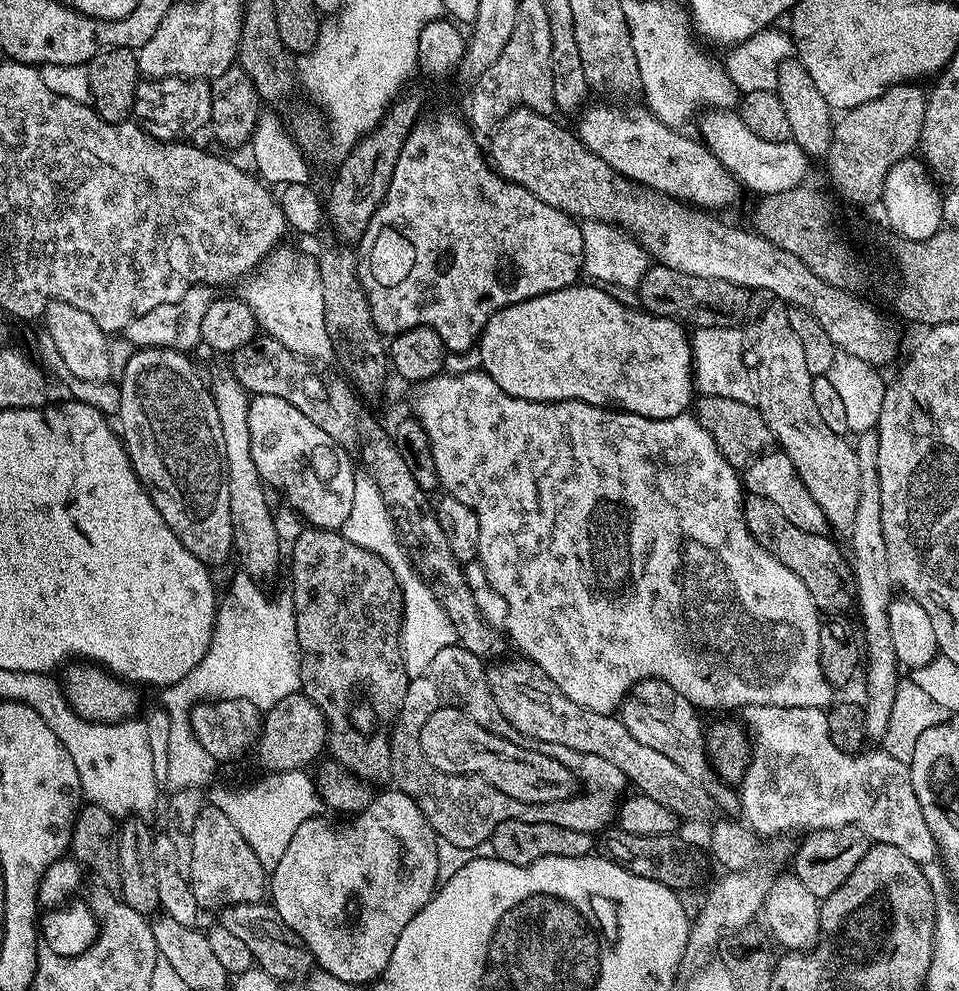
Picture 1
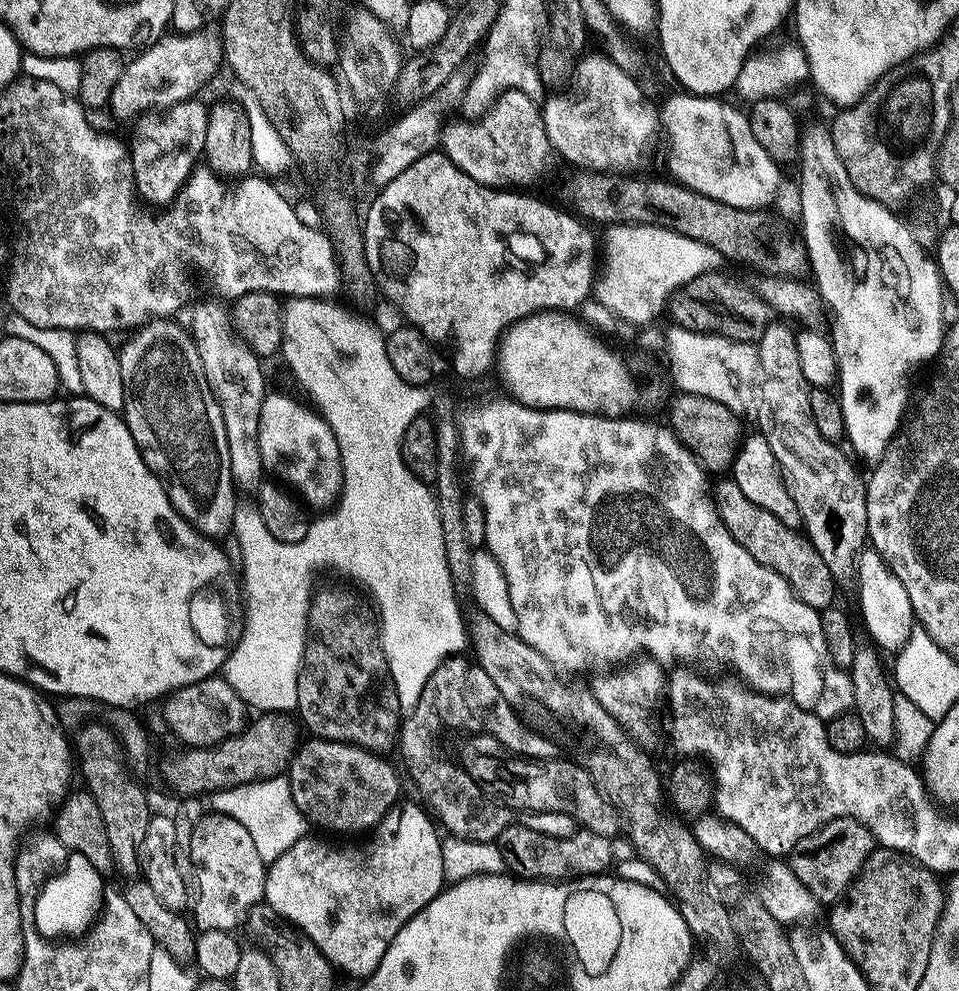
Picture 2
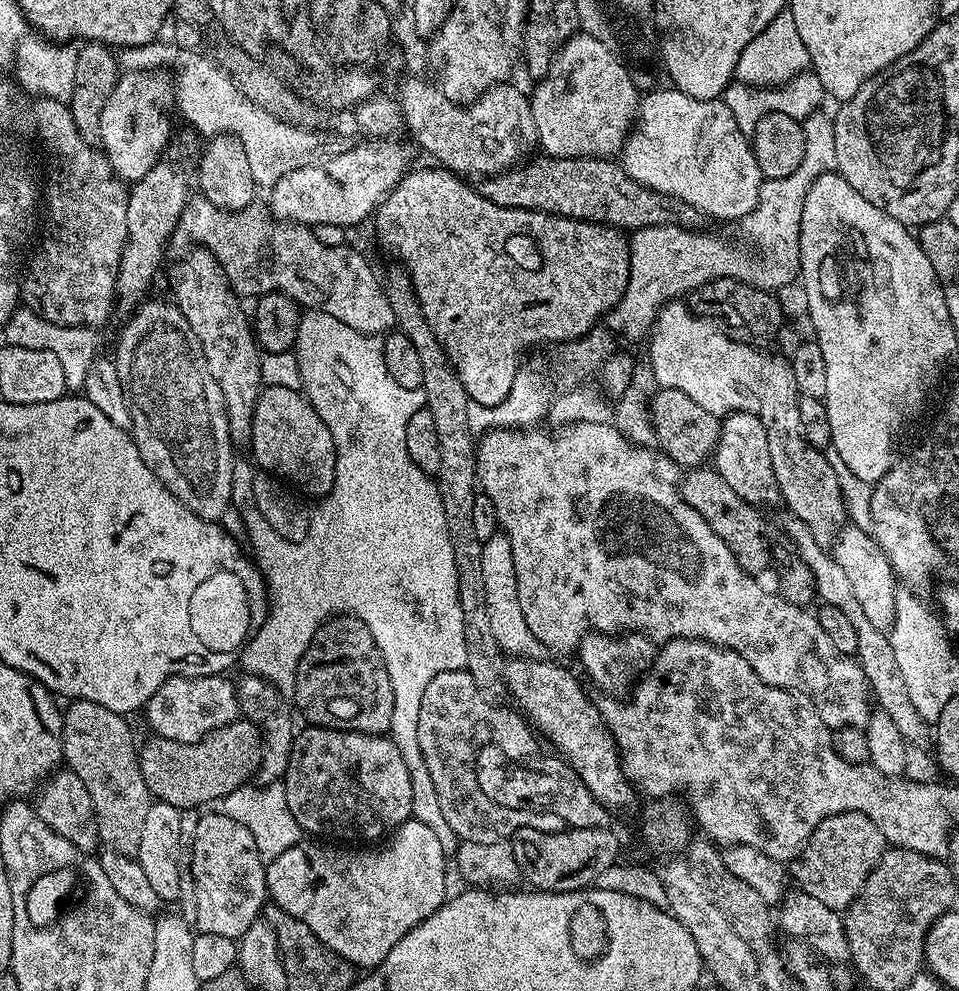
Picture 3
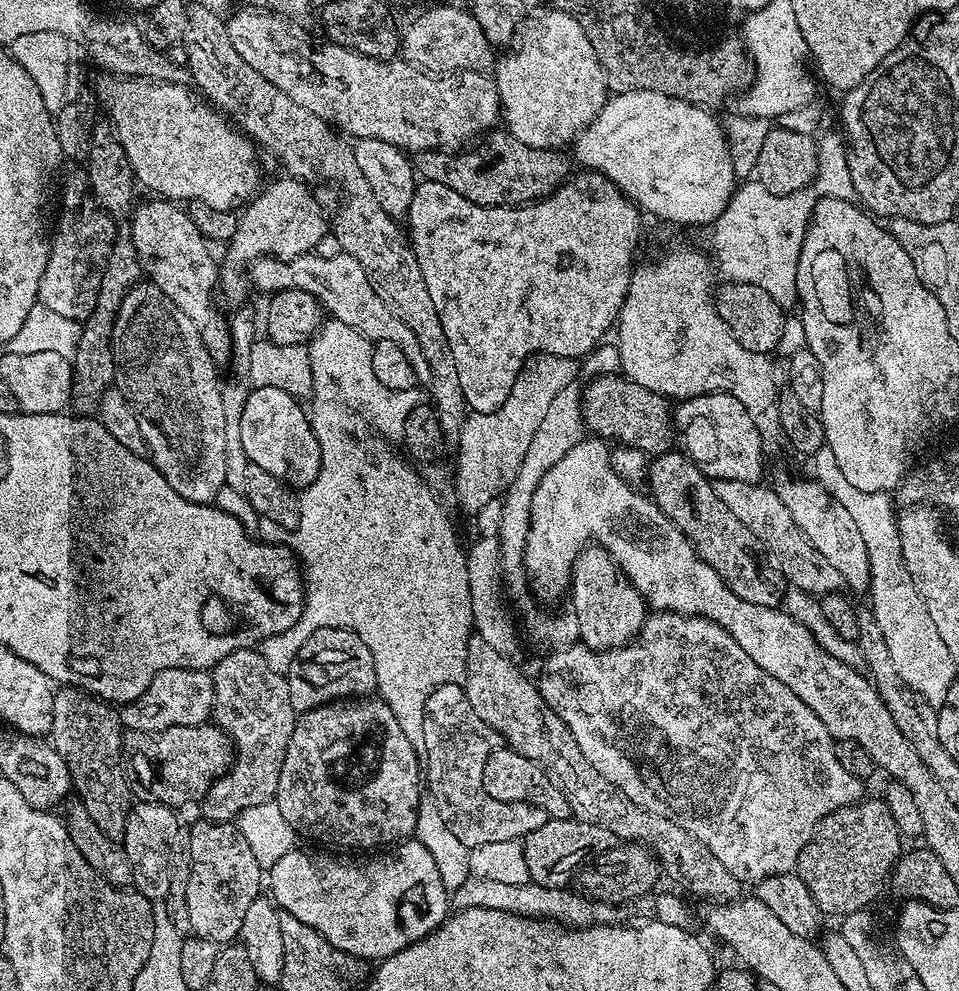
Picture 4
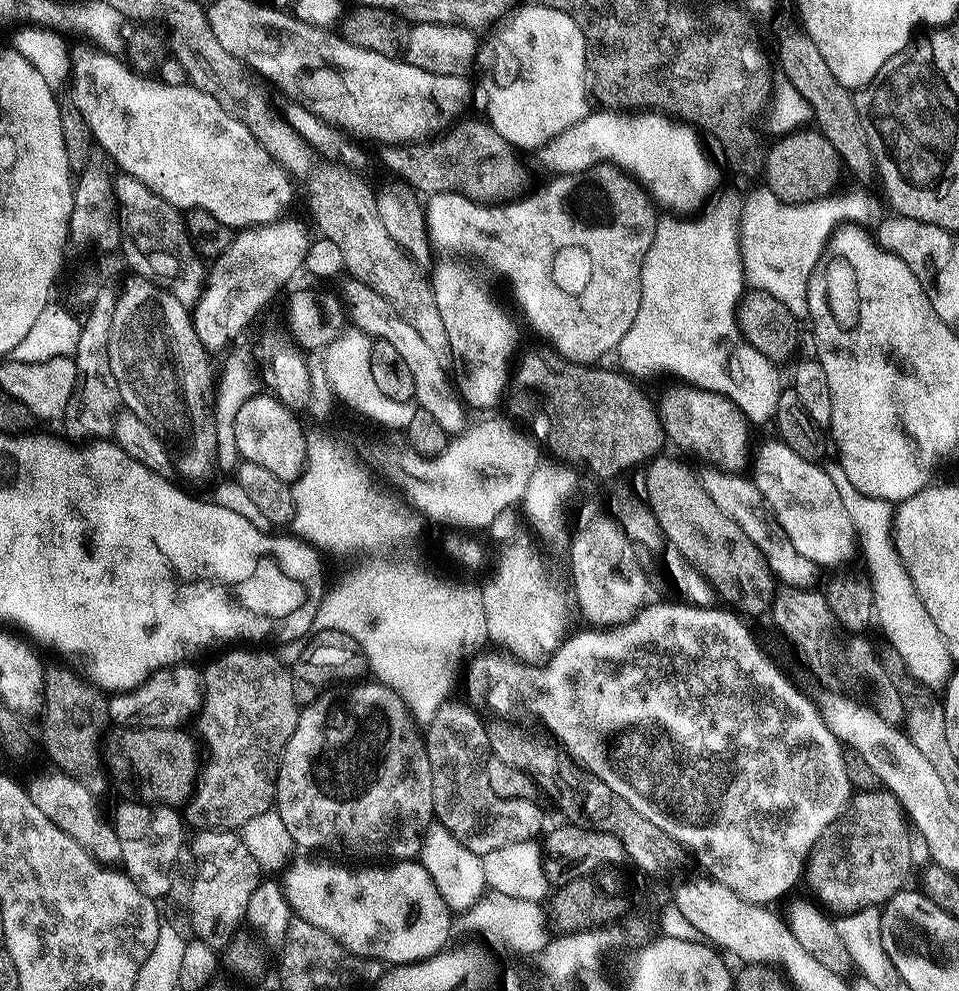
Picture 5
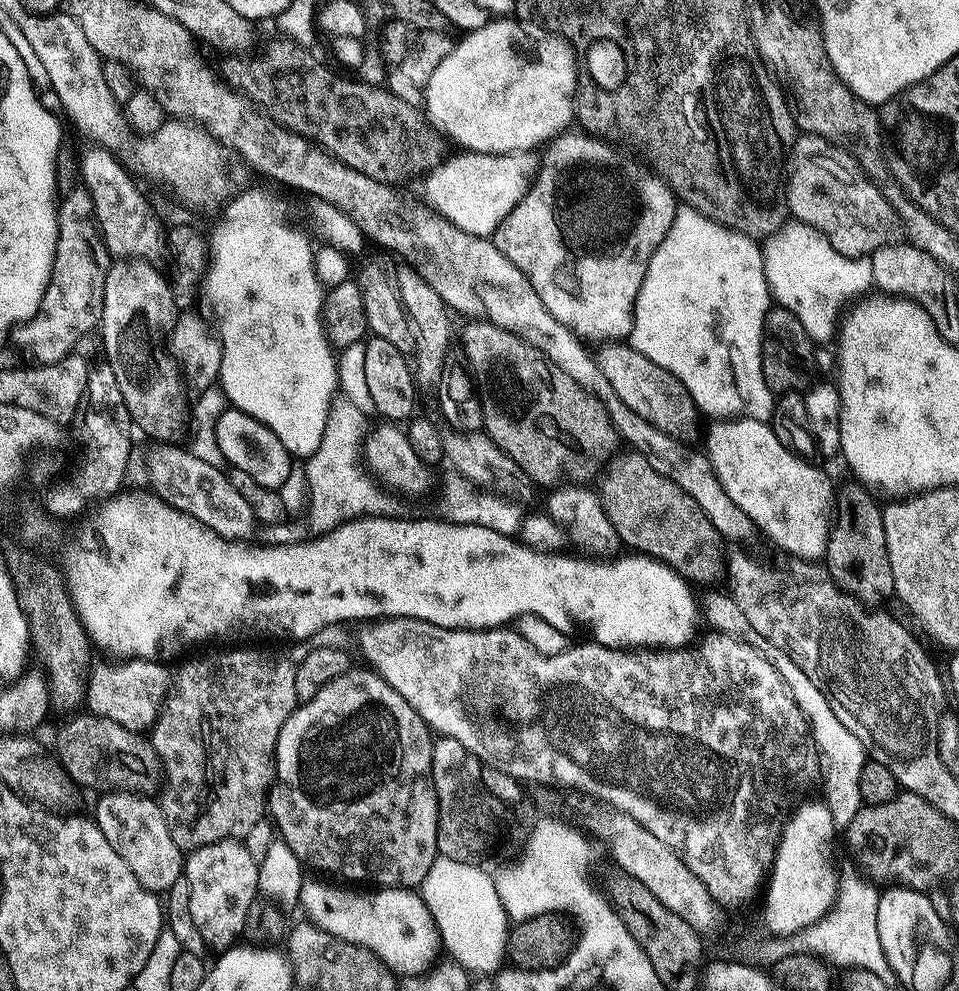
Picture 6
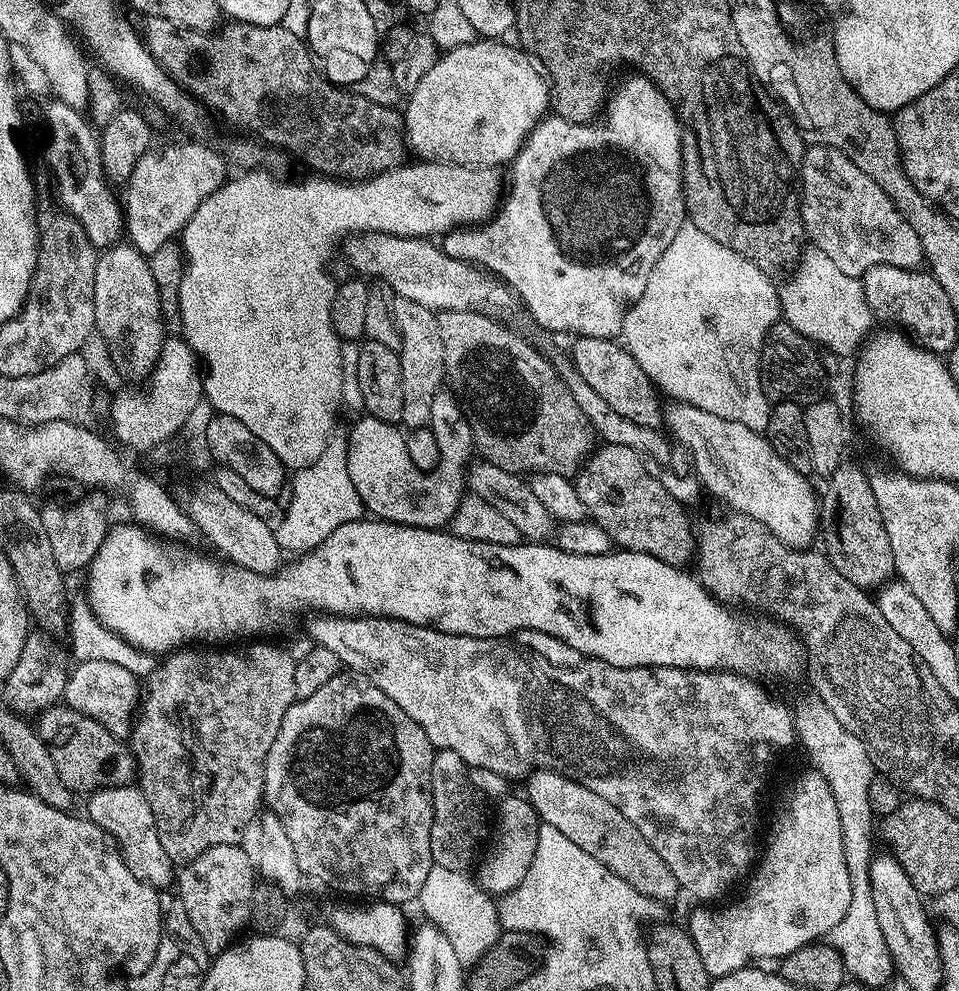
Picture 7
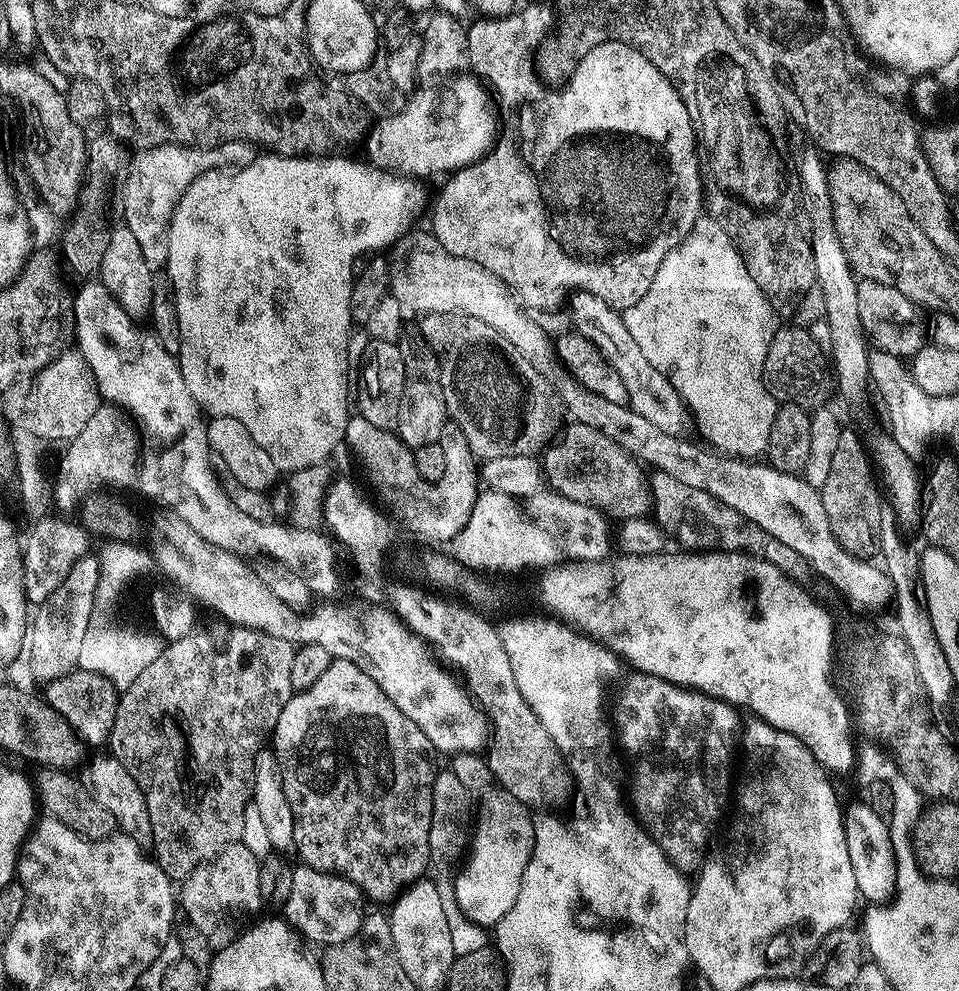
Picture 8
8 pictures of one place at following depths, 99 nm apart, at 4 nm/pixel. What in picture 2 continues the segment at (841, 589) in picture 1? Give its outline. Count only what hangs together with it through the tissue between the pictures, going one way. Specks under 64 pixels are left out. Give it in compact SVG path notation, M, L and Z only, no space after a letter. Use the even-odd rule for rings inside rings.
M732 478L724 479L726 480L717 488L715 485L714 499L716 509L730 534L734 534L739 544L754 558L758 558L762 566L773 568L778 574L782 574L782 578L786 578L788 584L796 591L796 596L802 598L806 606L817 610L833 607L837 603L838 585L830 574L830 566L822 562L822 554L818 554L807 535L803 531L786 526L774 514L770 514L769 510L750 502Z

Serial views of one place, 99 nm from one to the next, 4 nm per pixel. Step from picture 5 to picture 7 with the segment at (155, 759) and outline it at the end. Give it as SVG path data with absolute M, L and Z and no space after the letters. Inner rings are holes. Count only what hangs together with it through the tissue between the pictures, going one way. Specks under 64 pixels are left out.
M67 706L49 707L41 716L44 717L40 720L38 735L47 743L61 781L73 793L91 794L100 788L131 785L137 779L135 755L125 741L123 744L115 736L111 727Z

